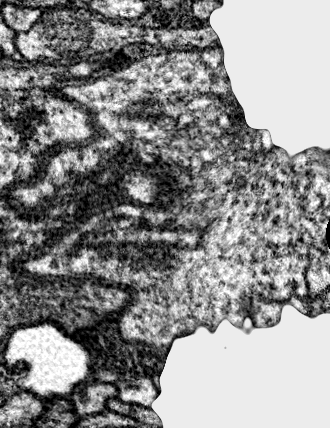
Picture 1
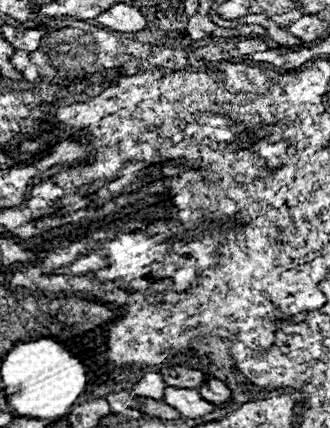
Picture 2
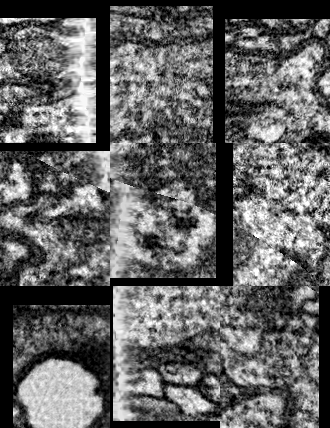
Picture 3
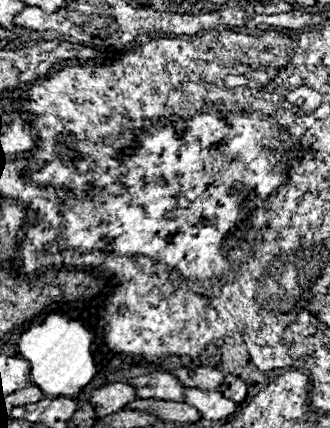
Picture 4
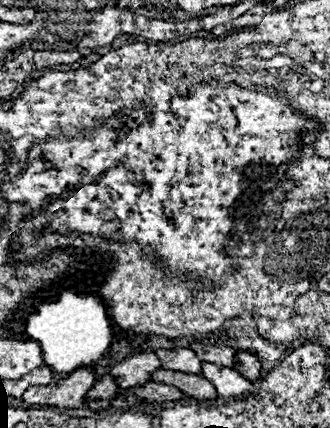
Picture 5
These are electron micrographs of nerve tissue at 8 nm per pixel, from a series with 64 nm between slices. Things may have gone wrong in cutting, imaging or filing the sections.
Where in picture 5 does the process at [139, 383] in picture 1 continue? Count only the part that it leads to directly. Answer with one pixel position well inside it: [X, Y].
[182, 359]

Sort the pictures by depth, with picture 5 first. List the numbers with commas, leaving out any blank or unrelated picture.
5, 4, 3, 2, 1

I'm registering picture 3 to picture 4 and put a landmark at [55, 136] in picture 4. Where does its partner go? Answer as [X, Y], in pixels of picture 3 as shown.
[47, 179]

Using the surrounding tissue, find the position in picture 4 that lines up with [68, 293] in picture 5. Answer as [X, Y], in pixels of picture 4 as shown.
[57, 317]

